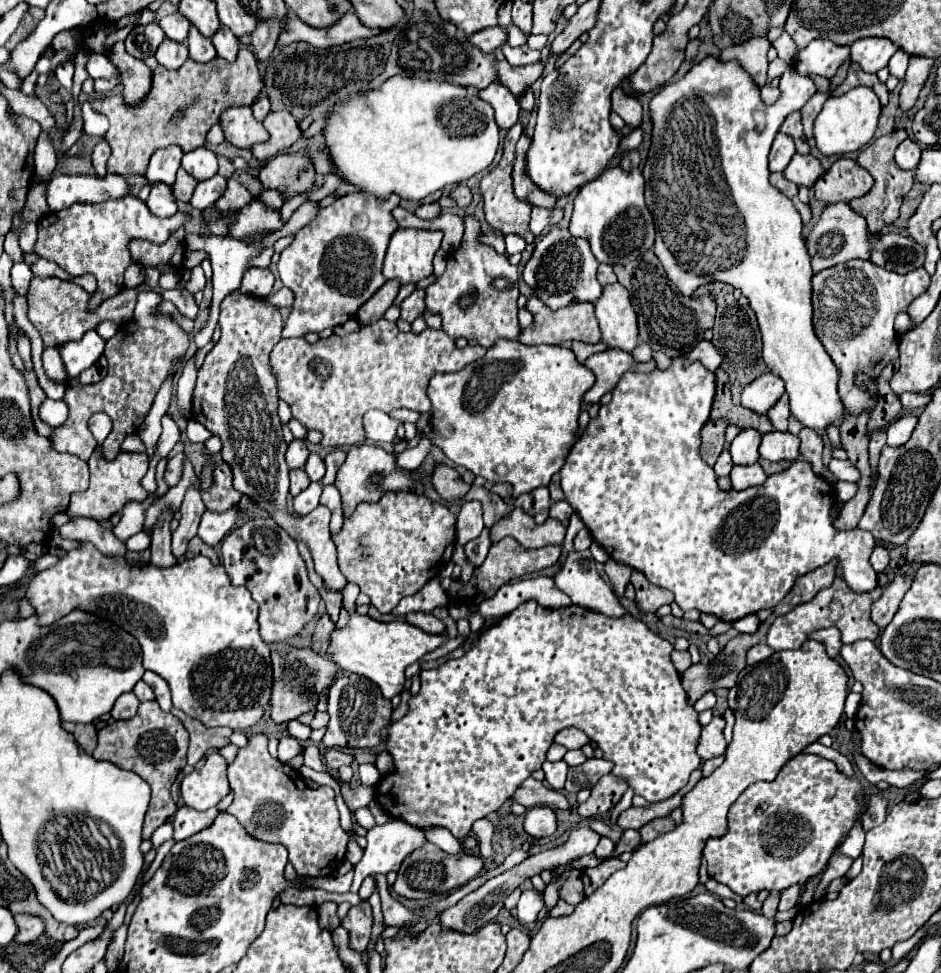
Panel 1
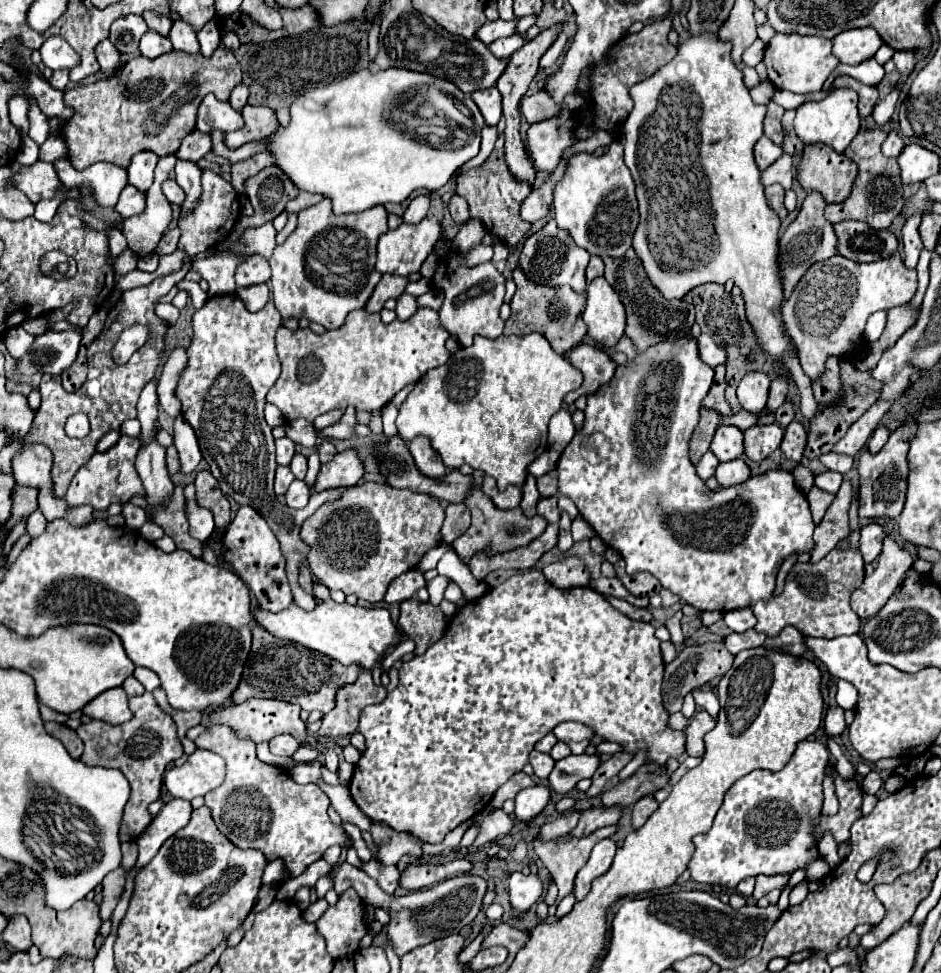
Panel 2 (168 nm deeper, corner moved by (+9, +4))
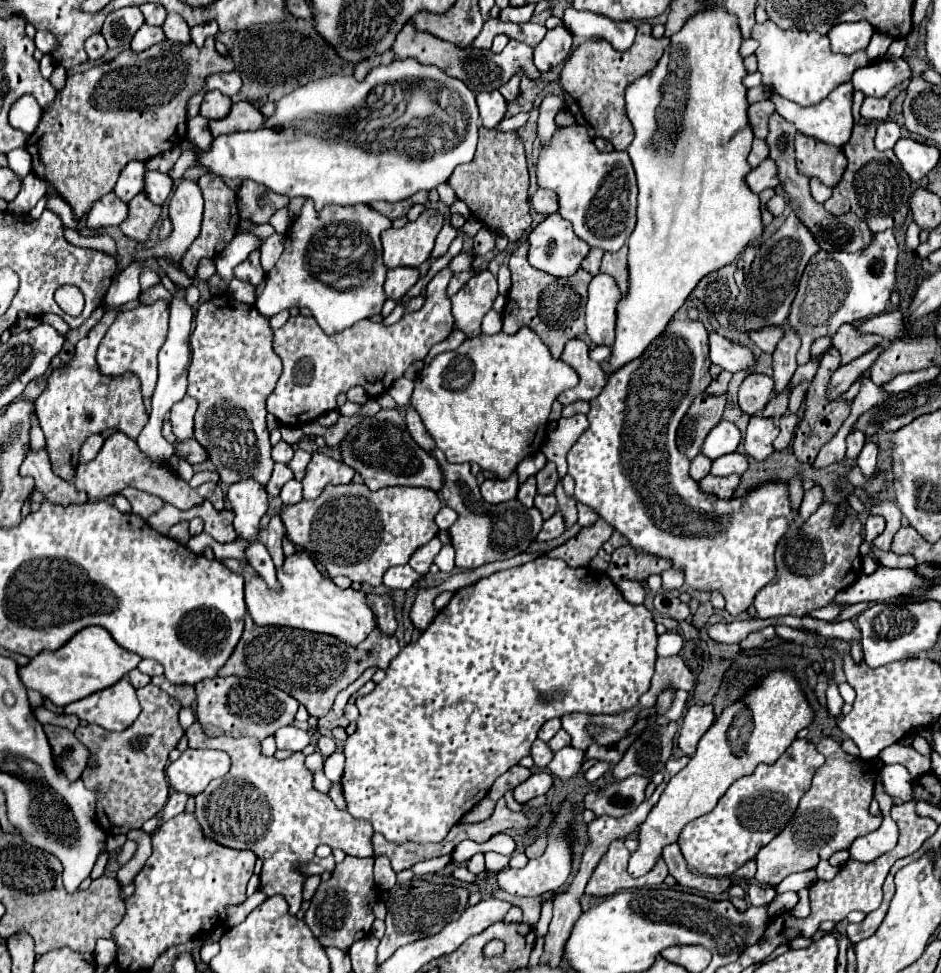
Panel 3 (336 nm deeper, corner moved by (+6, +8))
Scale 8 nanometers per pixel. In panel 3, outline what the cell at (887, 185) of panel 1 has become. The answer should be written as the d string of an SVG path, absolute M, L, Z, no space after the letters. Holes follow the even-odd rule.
M855 124L851 140L843 146L847 168L841 176L841 182L833 188L833 196L823 204L827 212L833 216L853 212L865 224L871 232L883 232L887 228L895 228L897 224L903 224L909 214L909 198L911 198L911 180L905 176L897 156L893 150L879 152L873 146L875 138L875 124Z

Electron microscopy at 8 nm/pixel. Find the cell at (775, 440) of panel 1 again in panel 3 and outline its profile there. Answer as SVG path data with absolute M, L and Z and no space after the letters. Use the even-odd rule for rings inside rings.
M751 416L743 444L745 452L755 460L765 460L773 452L773 440L779 434L773 418L765 416Z

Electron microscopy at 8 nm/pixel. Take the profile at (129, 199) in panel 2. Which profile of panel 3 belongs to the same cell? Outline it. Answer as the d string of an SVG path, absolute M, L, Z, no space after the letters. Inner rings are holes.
M113 192L105 194L101 200L97 200L87 214L87 228L97 230L101 226L119 226L127 216L127 204L121 202Z

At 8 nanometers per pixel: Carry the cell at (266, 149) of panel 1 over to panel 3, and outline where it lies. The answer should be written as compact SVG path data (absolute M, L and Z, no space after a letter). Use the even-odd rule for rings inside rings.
M237 102L233 104L229 116L221 120L209 120L209 130L213 136L221 134L233 134L239 130L257 130L265 122L265 116L251 104L247 102Z

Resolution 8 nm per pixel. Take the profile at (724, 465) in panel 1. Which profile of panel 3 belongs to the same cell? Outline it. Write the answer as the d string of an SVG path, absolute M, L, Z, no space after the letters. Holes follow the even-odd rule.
M699 454L693 458L693 462L691 462L691 478L693 480L699 482L705 474L709 474L709 470L711 470L711 460L707 456Z

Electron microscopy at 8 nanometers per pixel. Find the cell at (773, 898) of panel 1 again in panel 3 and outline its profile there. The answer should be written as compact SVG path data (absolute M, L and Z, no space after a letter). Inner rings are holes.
M823 738L817 750L825 756L825 764L815 772L811 788L799 800L793 820L755 856L755 880L761 886L777 886L793 872L815 868L821 860L829 860L835 852L847 850L855 838L877 830L881 824L881 816L871 816L869 812L877 780L875 764L843 752L833 738Z

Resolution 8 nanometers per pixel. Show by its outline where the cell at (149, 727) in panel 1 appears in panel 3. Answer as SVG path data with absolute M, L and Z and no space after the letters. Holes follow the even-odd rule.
M147 684L143 688L137 690L139 702L141 702L141 714L139 718L123 732L107 732L97 724L87 724L85 728L79 726L75 730L77 740L81 740L93 754L93 760L97 762L97 768L87 768L81 774L83 784L89 790L97 790L97 810L101 804L101 810L105 814L105 824L103 830L109 834L127 834L133 828L141 828L149 818L153 818L167 802L169 796L169 782L165 776L165 768L167 768L167 756L169 752L175 748L175 744L179 742L179 738L183 736L183 728L179 724L179 708L181 704L177 704L177 700L173 700L167 692L163 692L161 688Z

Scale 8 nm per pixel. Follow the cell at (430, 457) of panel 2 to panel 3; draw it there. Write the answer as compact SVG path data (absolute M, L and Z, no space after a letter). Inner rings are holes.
M407 408L407 412L405 412L405 422L407 422L407 428L409 428L413 440L415 440L423 450L429 452L431 448L435 448L435 442L433 442L433 438L427 434L427 430L425 430L421 418L417 416L415 408Z

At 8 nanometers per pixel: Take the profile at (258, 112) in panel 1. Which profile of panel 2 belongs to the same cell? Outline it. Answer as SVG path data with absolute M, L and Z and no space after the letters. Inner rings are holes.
M240 84L238 88L232 90L232 96L230 96L230 104L236 108L236 110L242 110L246 104L248 104L248 86Z

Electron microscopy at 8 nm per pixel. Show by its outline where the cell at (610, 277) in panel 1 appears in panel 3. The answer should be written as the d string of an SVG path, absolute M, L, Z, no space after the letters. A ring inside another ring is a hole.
M591 248L589 254L585 256L585 260L581 262L581 268L589 274L599 274L599 266L601 266L601 258L603 258L603 250L597 250L597 248Z

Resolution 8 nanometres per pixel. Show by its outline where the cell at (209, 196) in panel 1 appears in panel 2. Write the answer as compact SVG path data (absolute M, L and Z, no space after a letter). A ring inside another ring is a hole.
M166 180L162 184L162 188L164 188L164 196L170 200L170 204L180 206L182 200L186 200L186 194L182 192L182 188L178 188L178 182L176 180Z

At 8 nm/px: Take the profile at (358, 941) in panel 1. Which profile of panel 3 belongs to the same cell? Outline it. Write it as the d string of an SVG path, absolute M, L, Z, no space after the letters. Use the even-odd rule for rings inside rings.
M347 856L343 862L335 864L331 878L319 884L311 898L311 906L305 912L305 922L321 946L335 946L347 952L353 942L365 938L371 932L371 924L375 920L373 906L377 900L379 888L373 882L373 860Z

